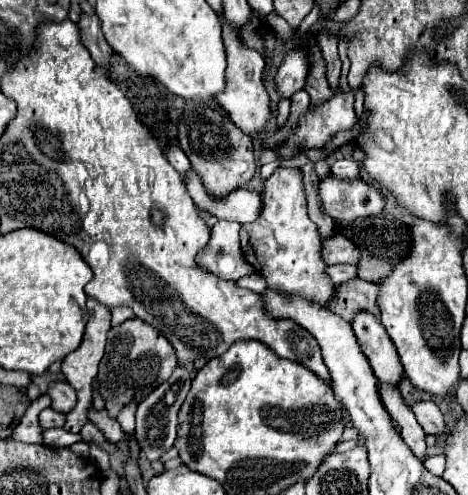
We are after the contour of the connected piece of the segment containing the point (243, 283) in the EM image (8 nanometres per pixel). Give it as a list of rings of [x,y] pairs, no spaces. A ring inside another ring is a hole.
[[[248,275],[246,279],[238,279],[236,285],[242,289],[250,289],[254,293],[262,293],[262,287],[266,287],[266,281],[260,275]]]

